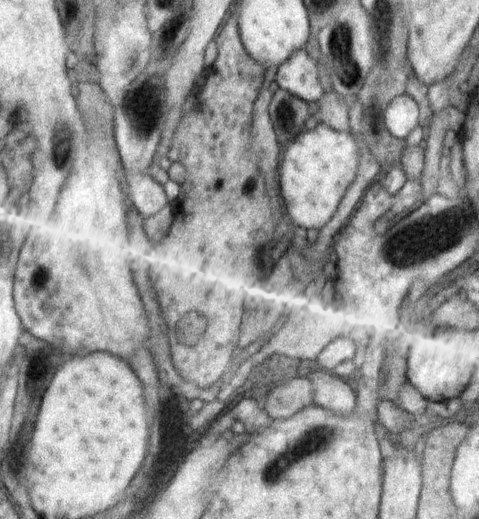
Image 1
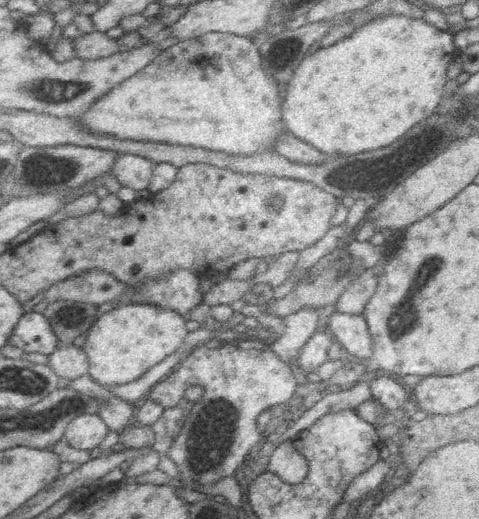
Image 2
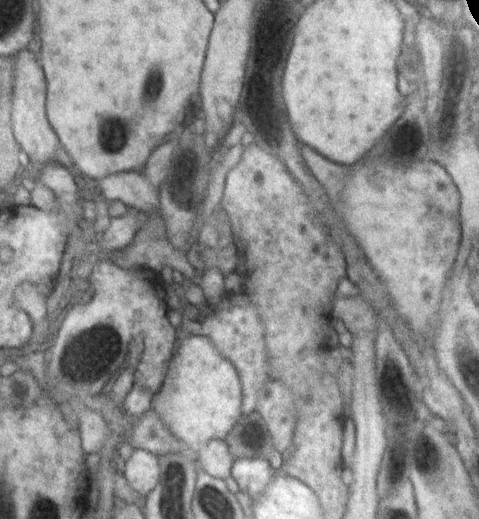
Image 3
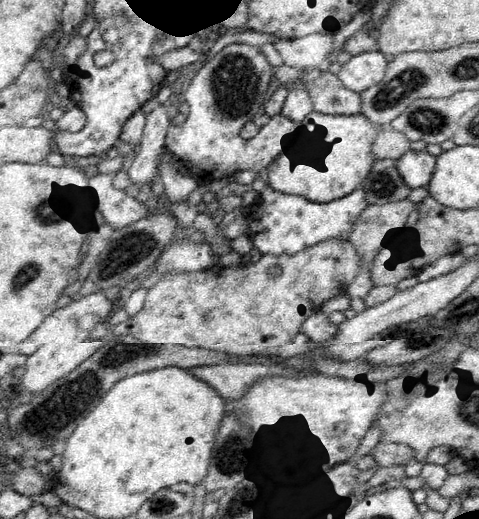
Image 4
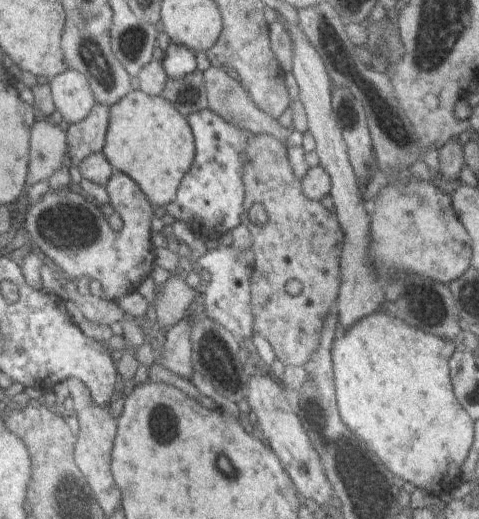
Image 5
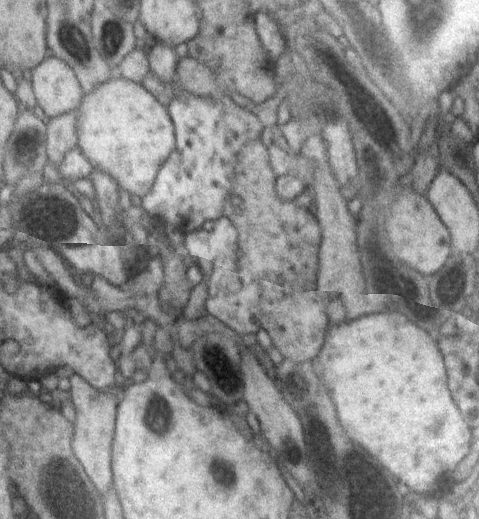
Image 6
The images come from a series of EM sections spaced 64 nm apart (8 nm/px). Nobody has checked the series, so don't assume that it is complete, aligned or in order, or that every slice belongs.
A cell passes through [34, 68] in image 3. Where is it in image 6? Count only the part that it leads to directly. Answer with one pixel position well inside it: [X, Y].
[95, 422]

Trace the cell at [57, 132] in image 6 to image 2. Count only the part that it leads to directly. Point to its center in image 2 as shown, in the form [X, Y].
[116, 413]

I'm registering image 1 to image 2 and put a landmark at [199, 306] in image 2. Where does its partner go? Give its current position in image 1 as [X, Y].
[293, 246]

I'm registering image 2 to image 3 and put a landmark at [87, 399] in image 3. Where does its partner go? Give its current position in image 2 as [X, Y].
[174, 454]

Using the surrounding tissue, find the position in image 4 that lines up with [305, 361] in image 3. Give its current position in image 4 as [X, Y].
[347, 269]

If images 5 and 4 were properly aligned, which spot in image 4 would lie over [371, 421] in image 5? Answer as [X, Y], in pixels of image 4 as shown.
[114, 413]

